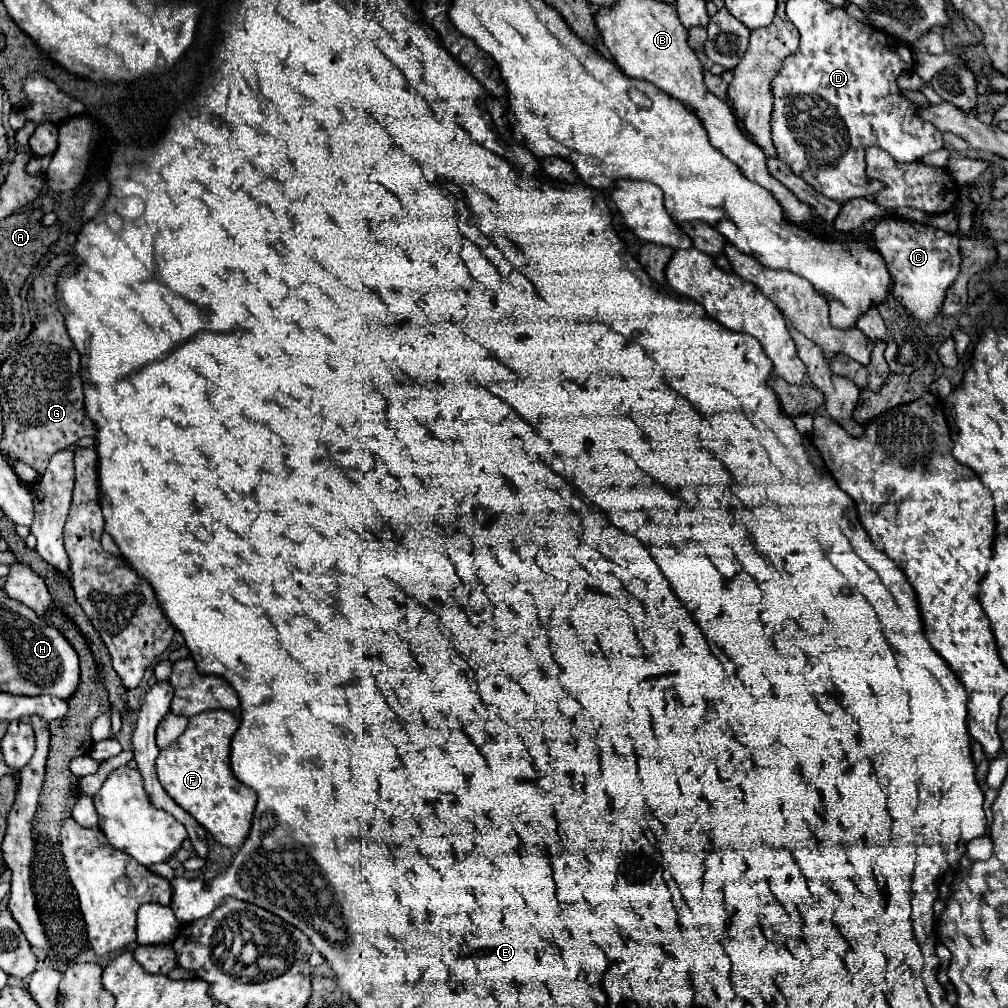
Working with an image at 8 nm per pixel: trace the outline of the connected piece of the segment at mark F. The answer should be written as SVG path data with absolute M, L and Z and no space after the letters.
M217 710L217 712L201 712L201 716L189 718L189 726L183 732L183 736L169 748L159 752L157 758L157 776L167 794L183 808L187 810L211 836L215 842L221 846L229 848L239 848L251 828L253 820L253 810L257 804L257 794L247 788L243 782L239 782L233 776L231 762L229 762L229 752L231 752L231 736L239 728L239 720L229 712L229 710Z

